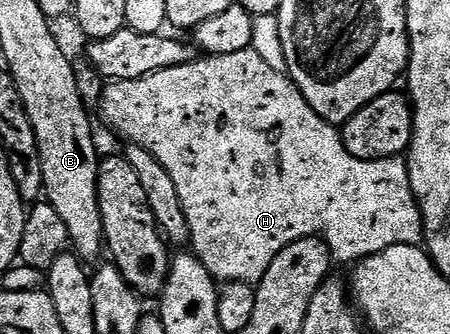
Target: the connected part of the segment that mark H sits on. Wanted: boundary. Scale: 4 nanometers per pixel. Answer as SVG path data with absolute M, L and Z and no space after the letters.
M253 47L240 50L236 54L224 54L223 56L207 56L194 61L193 64L184 66L172 66L168 70L160 70L151 76L136 78L135 80L115 80L107 83L102 90L102 102L100 113L106 119L106 124L118 136L123 136L126 142L140 146L148 150L168 170L176 190L180 194L180 206L184 206L184 218L188 218L188 230L190 231L189 247L195 256L212 274L218 282L244 282L257 285L264 278L268 266L292 242L309 236L322 236L330 248L331 257L342 264L353 265L361 262L368 256L374 256L378 252L388 250L397 244L421 245L424 240L422 231L422 215L418 209L418 200L412 194L410 185L410 169L405 159L393 156L387 160L361 160L348 150L342 141L341 131L335 125L327 122L304 98L302 91L296 87L285 71L273 68L260 53L254 52Z

